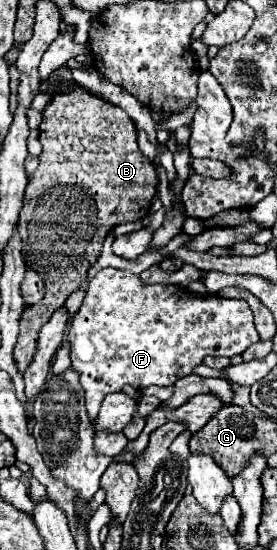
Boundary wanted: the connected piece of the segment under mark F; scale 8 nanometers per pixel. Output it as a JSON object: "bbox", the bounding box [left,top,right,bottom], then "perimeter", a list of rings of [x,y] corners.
{"bbox":[69,268,259,422],"perimeter":[[[103,268],[99,270],[91,280],[89,280],[89,286],[87,286],[87,294],[85,294],[85,300],[79,308],[79,312],[75,314],[73,322],[69,324],[69,342],[71,342],[71,360],[73,360],[73,368],[77,368],[77,372],[81,374],[81,386],[85,390],[85,404],[87,404],[87,412],[89,412],[89,420],[95,422],[97,420],[97,414],[99,414],[99,406],[103,402],[103,398],[111,392],[121,392],[121,388],[125,384],[131,384],[133,388],[141,390],[141,388],[147,388],[147,386],[171,386],[175,384],[179,378],[185,378],[193,372],[195,366],[199,366],[203,362],[205,356],[227,356],[227,358],[233,358],[233,356],[241,356],[251,344],[259,342],[259,334],[255,330],[255,324],[253,324],[253,314],[251,314],[251,308],[249,304],[245,304],[245,300],[233,300],[233,298],[223,298],[223,296],[217,296],[217,294],[207,294],[207,296],[197,296],[193,294],[191,290],[183,290],[181,286],[165,286],[165,284],[143,284],[139,280],[139,276],[127,272],[127,270],[117,270],[117,268]]]}

